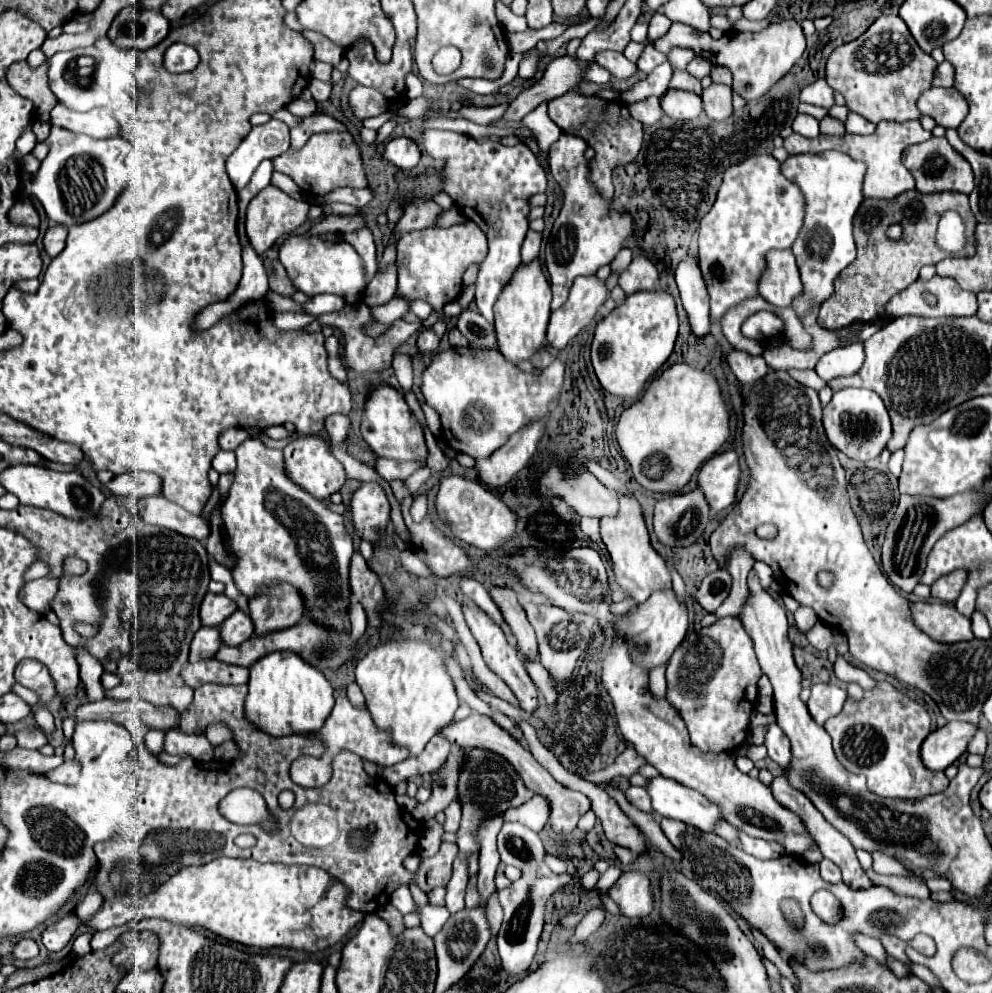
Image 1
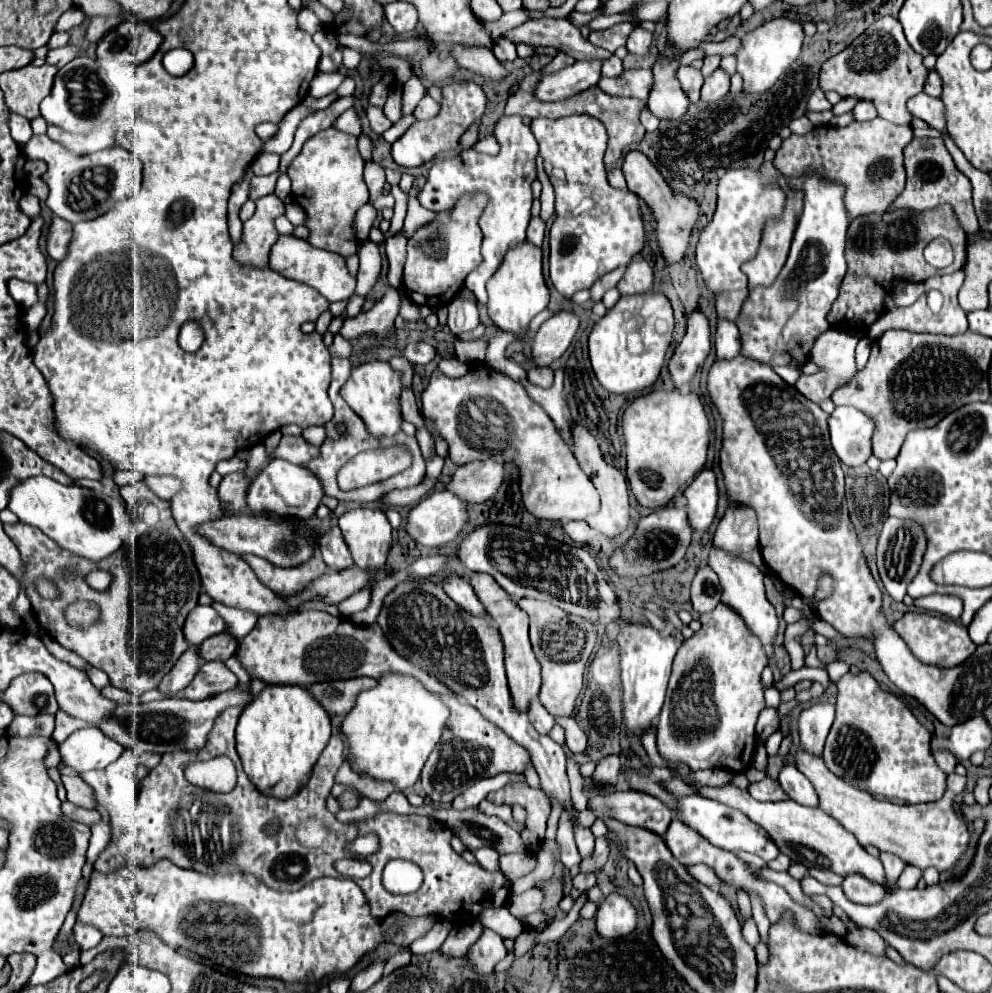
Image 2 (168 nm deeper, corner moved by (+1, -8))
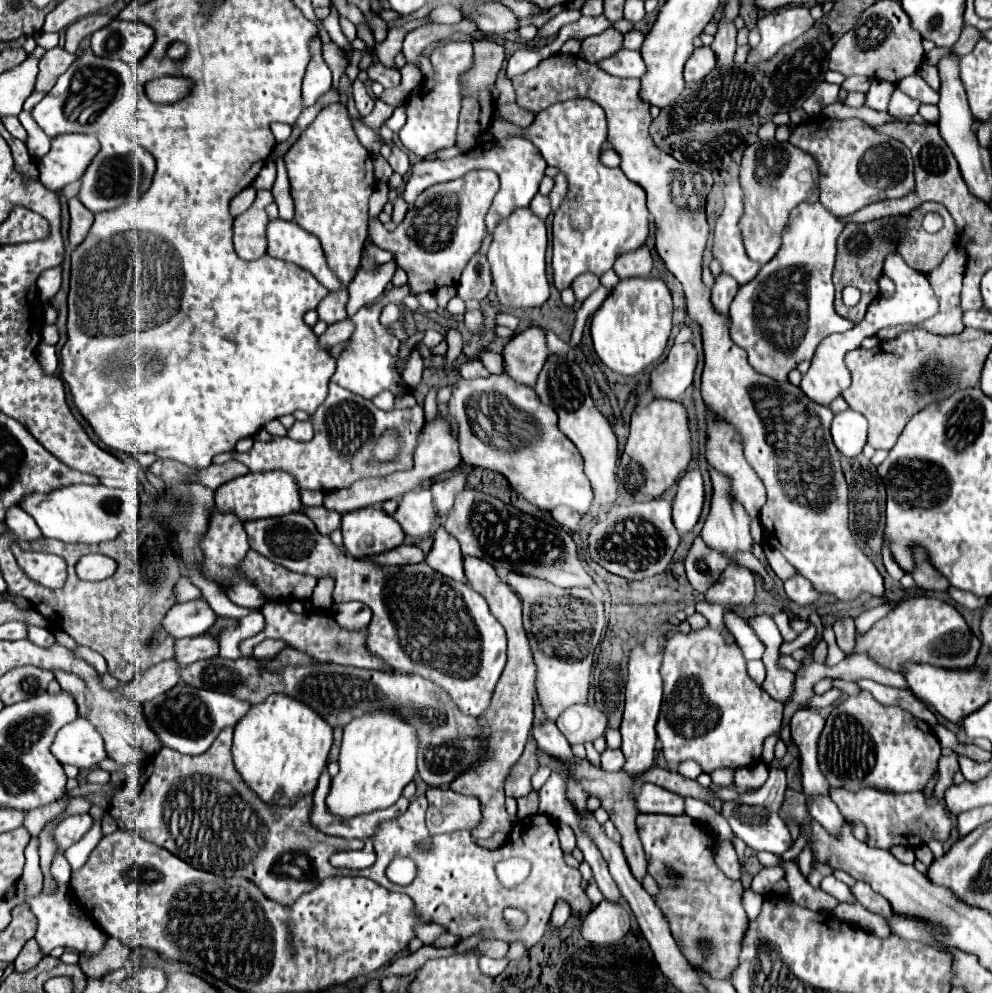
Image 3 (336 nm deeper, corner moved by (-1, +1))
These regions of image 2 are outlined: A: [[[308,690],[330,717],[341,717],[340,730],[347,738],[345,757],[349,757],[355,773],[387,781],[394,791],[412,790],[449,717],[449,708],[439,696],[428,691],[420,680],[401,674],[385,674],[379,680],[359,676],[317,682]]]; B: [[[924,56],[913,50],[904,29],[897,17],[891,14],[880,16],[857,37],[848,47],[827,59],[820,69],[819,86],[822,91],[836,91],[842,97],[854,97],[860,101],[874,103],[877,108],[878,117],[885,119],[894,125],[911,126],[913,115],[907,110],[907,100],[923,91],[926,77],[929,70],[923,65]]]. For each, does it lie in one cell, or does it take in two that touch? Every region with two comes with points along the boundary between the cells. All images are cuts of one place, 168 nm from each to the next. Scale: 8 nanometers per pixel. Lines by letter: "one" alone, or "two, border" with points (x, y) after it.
A: two, border (377, 680), (374, 685), (364, 689), (356, 697), (355, 704), (341, 717)
B: one

